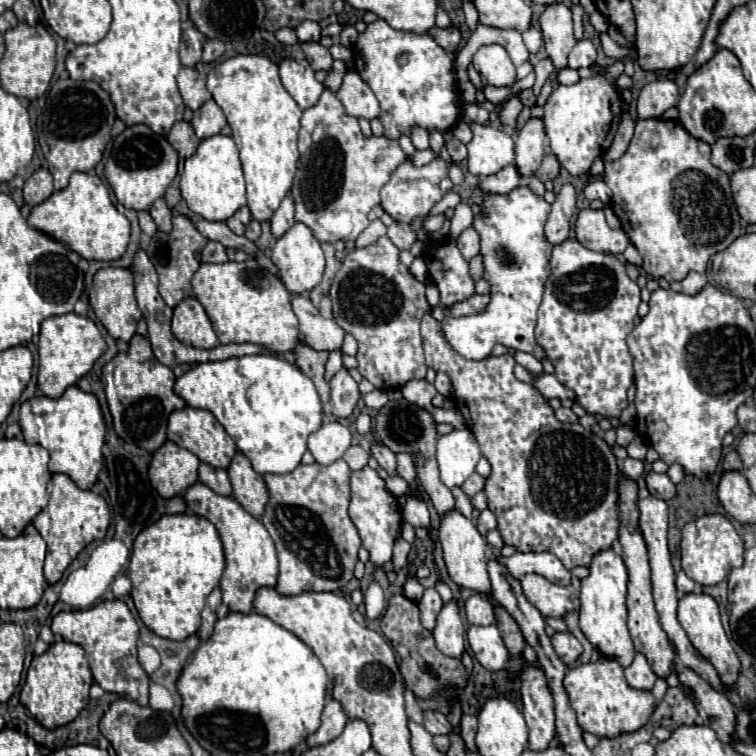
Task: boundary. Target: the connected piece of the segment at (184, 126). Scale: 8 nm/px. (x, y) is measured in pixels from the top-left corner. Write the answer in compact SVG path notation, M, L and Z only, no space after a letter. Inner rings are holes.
M184 120L182 122L176 122L172 126L172 130L168 132L168 142L180 154L180 158L192 156L198 148L198 138L196 138L192 126L188 122L184 122Z

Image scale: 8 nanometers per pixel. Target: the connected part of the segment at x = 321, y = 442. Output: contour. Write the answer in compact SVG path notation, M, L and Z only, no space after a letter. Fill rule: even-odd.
M326 422L308 438L308 450L318 464L332 464L350 446L350 430L342 422Z

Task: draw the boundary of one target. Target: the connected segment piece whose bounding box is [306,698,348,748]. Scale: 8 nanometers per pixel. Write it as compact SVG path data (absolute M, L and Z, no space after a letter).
M328 698L324 712L322 712L322 724L314 734L310 734L306 738L306 744L310 748L316 748L316 746L324 746L324 744L332 742L334 738L338 738L342 734L346 722L348 722L348 718L344 716L340 704L334 698Z

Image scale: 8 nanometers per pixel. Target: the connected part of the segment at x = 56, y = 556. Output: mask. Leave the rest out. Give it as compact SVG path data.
M52 474L50 502L34 518L32 524L40 532L44 542L48 544L43 567L44 578L48 580L48 584L56 584L84 546L106 536L106 530L110 524L110 512L102 496L90 490L80 490L66 474Z

